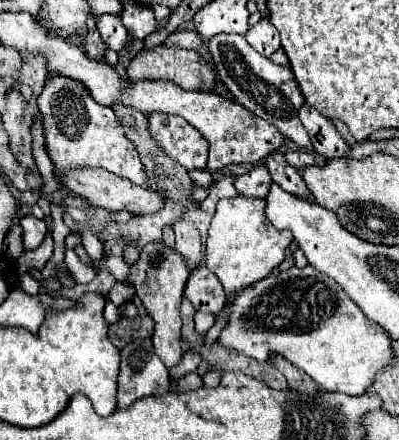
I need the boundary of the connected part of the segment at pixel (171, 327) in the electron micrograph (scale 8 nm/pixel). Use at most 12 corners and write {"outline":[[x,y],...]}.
{"outline":[[148,243],[132,269],[122,257],[93,261],[116,279],[130,277],[154,319],[154,351],[180,361],[180,301],[186,259]]}

